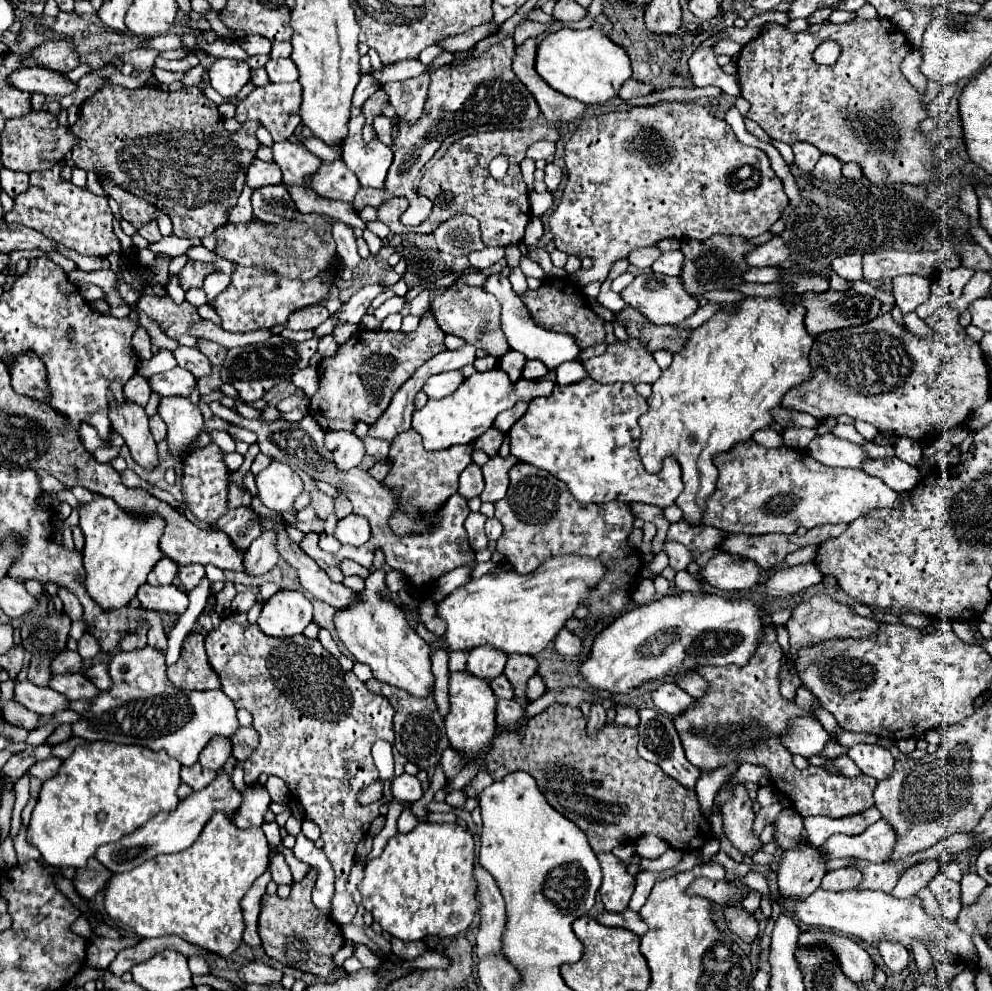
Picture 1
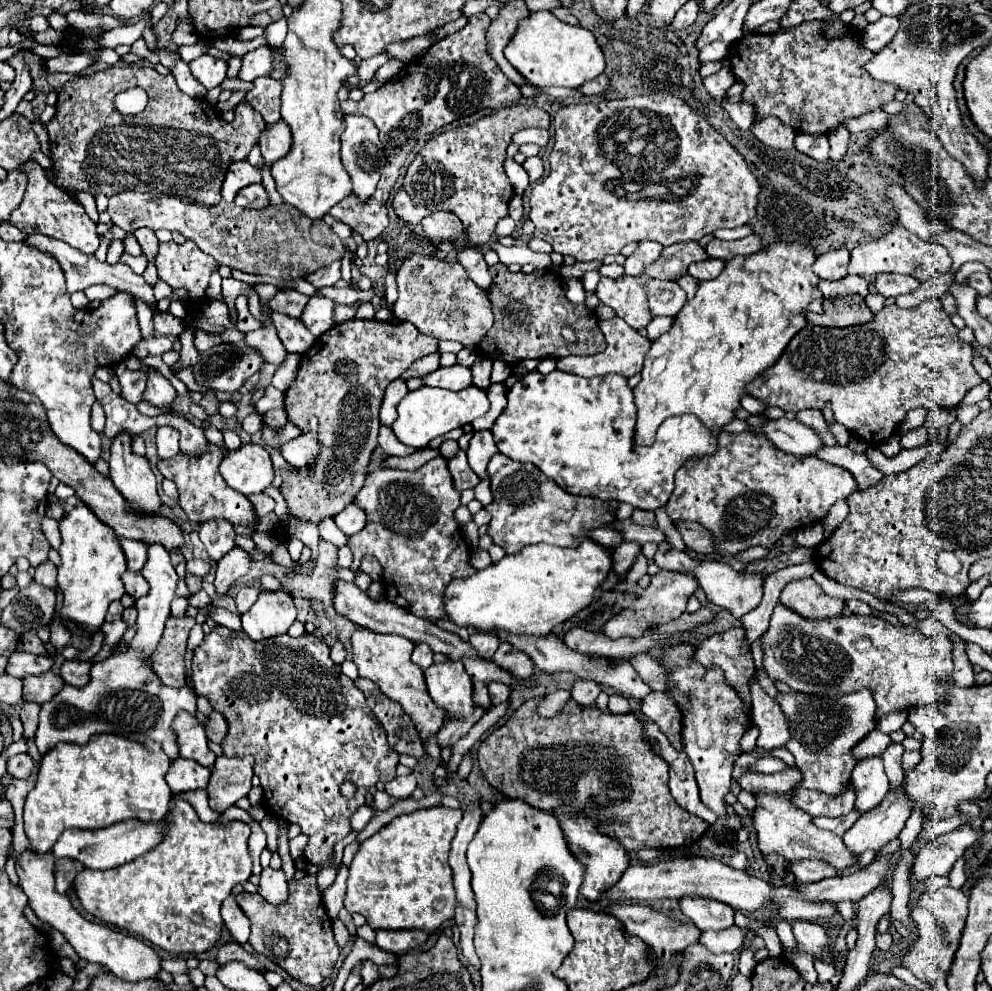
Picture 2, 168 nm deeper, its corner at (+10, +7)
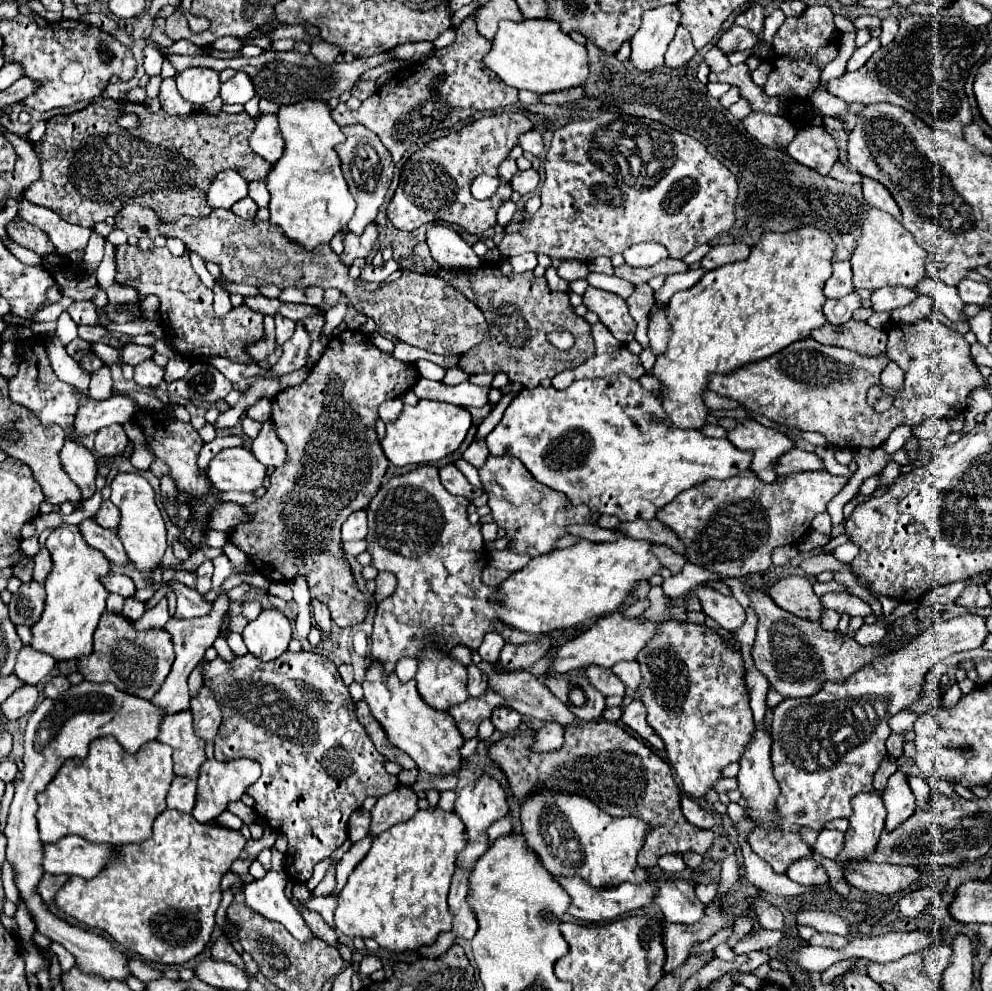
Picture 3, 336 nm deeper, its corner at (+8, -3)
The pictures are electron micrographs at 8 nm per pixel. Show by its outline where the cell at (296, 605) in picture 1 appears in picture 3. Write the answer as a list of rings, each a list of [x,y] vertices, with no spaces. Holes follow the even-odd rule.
[[[262,610],[260,616],[252,620],[242,632],[248,652],[264,662],[274,660],[286,652],[290,636],[290,622],[278,610]]]

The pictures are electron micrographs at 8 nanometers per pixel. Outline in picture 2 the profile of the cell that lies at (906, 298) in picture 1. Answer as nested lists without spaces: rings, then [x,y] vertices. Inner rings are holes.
[[[878,274],[876,276],[876,290],[888,298],[888,296],[900,296],[900,294],[908,294],[912,290],[916,290],[920,286],[918,280],[914,280],[912,276],[894,276],[894,274]]]

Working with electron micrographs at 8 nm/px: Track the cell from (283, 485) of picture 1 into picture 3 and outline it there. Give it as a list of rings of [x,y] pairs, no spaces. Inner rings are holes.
[[[224,448],[208,464],[208,480],[218,490],[254,492],[262,486],[266,466],[260,464],[248,448]]]

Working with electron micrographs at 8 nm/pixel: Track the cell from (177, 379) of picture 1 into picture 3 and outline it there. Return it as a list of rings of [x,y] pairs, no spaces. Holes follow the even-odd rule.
[[[76,390],[80,394],[80,406],[78,406],[78,412],[76,412],[76,418],[74,418],[74,438],[80,440],[88,434],[94,434],[110,424],[126,424],[132,420],[132,416],[136,414],[138,410],[138,404],[132,400],[132,398],[126,398],[126,396],[110,396],[106,400],[94,400],[90,398],[88,392],[82,392],[82,390]]]

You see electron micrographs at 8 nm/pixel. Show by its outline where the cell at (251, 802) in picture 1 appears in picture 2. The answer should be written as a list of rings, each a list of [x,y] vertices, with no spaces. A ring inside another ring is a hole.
[[[216,758],[214,772],[210,776],[208,796],[210,808],[216,812],[224,812],[226,808],[234,806],[240,798],[244,798],[252,788],[252,764],[254,758]]]

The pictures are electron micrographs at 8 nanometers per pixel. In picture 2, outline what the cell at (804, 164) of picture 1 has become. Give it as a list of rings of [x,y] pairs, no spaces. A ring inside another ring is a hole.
[[[768,116],[760,122],[756,122],[752,126],[752,134],[770,148],[778,148],[778,150],[794,148],[796,132],[792,128],[788,128],[786,124],[780,124],[774,116]]]

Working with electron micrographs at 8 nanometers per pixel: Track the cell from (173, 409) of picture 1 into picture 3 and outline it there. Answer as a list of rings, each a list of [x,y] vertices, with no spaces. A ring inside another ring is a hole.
[[[154,360],[148,362],[140,362],[138,366],[134,366],[134,382],[142,388],[152,388],[158,386],[164,380],[164,368],[156,366]]]

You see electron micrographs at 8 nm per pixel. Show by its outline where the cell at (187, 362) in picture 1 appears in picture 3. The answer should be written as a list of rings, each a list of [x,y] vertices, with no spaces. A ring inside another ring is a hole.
[[[126,344],[122,348],[122,362],[124,364],[130,364],[130,366],[136,366],[144,360],[150,360],[154,354],[154,350],[150,346],[136,346],[136,344]]]

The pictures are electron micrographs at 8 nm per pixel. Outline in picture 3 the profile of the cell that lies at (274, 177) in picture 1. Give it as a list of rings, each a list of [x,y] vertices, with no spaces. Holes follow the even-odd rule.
[[[224,170],[216,174],[206,192],[208,206],[212,208],[230,208],[234,202],[246,196],[248,196],[248,182],[234,170]]]

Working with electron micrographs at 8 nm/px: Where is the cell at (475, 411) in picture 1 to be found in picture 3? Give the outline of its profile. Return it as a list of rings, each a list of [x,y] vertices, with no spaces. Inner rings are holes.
[[[420,400],[416,406],[404,406],[400,416],[392,424],[386,424],[386,436],[380,440],[380,446],[394,466],[430,464],[456,452],[470,426],[472,418],[466,408],[438,400]]]

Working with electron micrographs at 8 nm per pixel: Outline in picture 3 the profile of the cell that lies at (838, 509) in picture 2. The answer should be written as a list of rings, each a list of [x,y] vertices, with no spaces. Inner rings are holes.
[[[792,448],[788,450],[788,454],[782,454],[776,460],[774,470],[778,476],[786,476],[792,472],[806,472],[806,470],[822,470],[822,460],[814,452]]]

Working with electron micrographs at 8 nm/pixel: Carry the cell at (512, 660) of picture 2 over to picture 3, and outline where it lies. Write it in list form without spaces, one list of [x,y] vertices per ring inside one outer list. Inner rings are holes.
[[[542,636],[538,642],[530,642],[524,646],[506,644],[500,654],[500,664],[510,670],[526,670],[534,662],[538,662],[552,648],[552,638]]]

